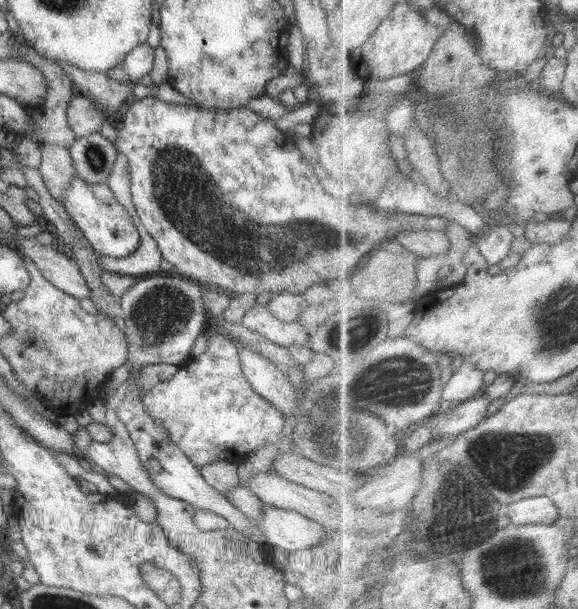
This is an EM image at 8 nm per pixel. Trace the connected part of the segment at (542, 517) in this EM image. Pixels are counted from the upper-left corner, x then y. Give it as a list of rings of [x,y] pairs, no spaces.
[[[531,497],[523,499],[515,505],[507,507],[507,515],[517,525],[545,524],[553,525],[562,514],[559,505],[553,501],[553,497]]]

